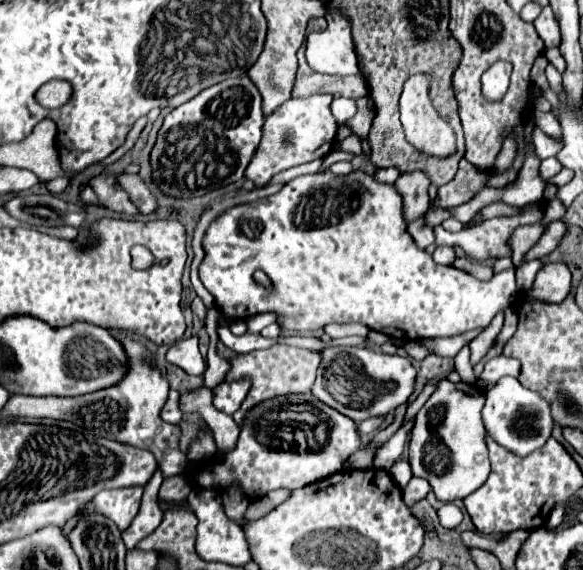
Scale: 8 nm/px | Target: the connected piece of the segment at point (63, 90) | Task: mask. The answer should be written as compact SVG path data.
M51 80L37 90L37 102L45 108L61 108L71 98L71 84L65 80Z

